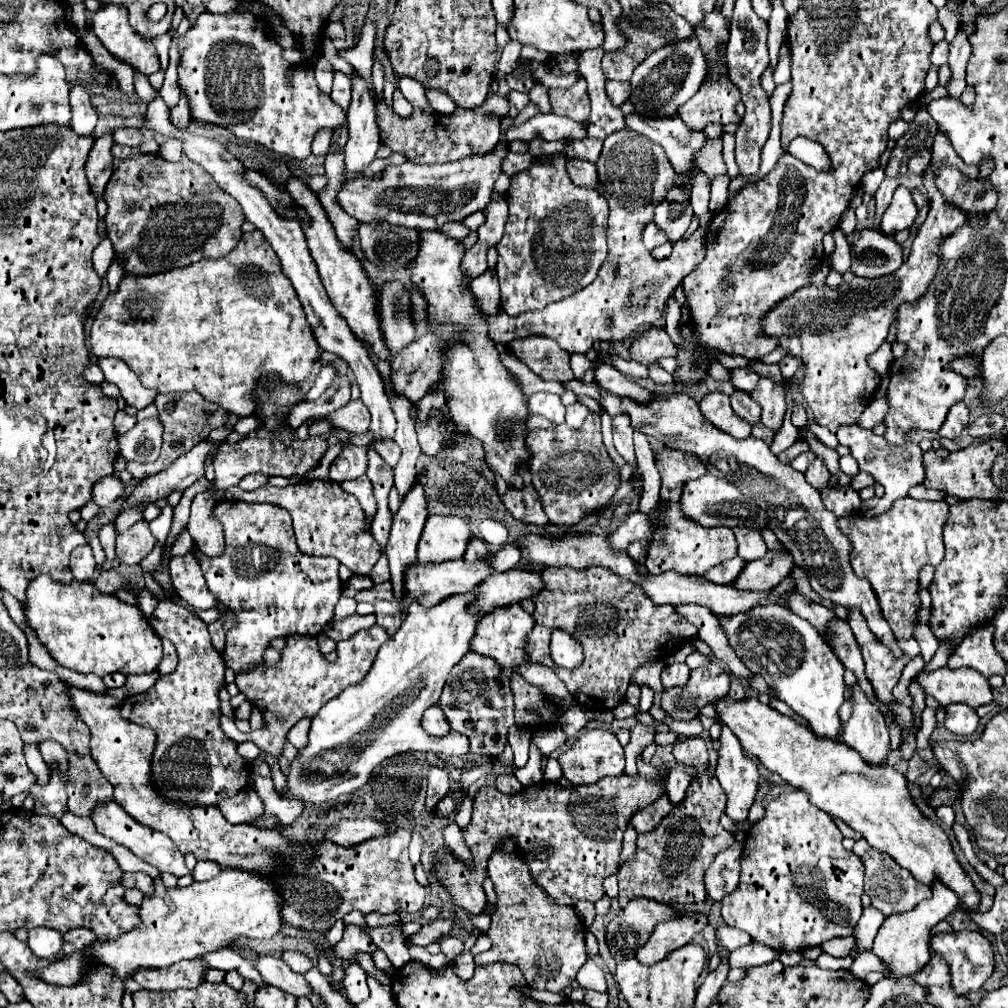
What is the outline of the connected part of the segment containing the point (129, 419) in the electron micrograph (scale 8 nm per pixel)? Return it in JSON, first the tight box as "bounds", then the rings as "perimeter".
{"bounds":[115,410,137,436],"perimeter":[[[119,410],[117,416],[115,416],[115,430],[117,430],[117,434],[119,434],[119,436],[125,434],[127,430],[131,430],[131,428],[135,426],[135,422],[137,422],[135,416],[129,416],[129,414],[125,414],[123,410]]]}

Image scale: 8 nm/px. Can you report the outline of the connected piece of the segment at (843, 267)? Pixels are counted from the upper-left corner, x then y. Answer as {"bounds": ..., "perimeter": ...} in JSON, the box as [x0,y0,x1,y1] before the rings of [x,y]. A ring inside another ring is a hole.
{"bounds":[827,230,849,274],"perimeter":[[[835,230],[833,234],[835,234],[835,252],[827,258],[827,262],[831,270],[837,270],[839,274],[843,274],[849,270],[849,244],[839,230]]]}

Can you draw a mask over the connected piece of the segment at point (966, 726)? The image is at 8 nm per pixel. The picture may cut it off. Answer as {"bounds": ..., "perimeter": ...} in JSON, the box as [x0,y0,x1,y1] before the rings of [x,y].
{"bounds":[945,704,979,736],"perimeter":[[[951,704],[947,706],[945,726],[959,736],[973,736],[979,726],[979,718],[967,704]]]}

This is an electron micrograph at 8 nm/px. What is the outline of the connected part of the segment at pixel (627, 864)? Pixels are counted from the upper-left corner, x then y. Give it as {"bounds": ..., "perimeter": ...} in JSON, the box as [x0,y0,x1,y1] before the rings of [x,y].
{"bounds":[617,736,735,906],"perimeter":[[[701,736],[679,740],[673,746],[673,756],[679,764],[693,768],[695,776],[691,780],[689,792],[681,804],[675,804],[669,816],[675,816],[675,822],[669,822],[669,816],[647,834],[639,834],[635,854],[621,864],[617,874],[619,878],[619,904],[625,906],[635,896],[649,896],[661,904],[691,904],[703,902],[705,892],[705,868],[713,862],[717,852],[729,848],[735,842],[733,834],[723,830],[719,824],[721,814],[725,812],[725,792],[717,782],[717,776],[709,770],[709,754],[705,740]]]}

